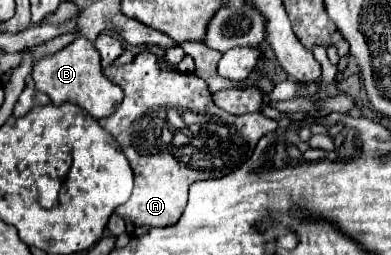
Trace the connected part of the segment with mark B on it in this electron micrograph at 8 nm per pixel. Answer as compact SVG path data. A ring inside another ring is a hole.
M83 37L75 39L59 53L39 59L33 67L31 77L35 81L35 89L39 89L41 93L47 93L51 97L51 103L55 103L55 105L61 105L65 101L77 103L95 119L113 115L123 101L123 89L103 75L99 51L93 47L91 41L87 41Z

